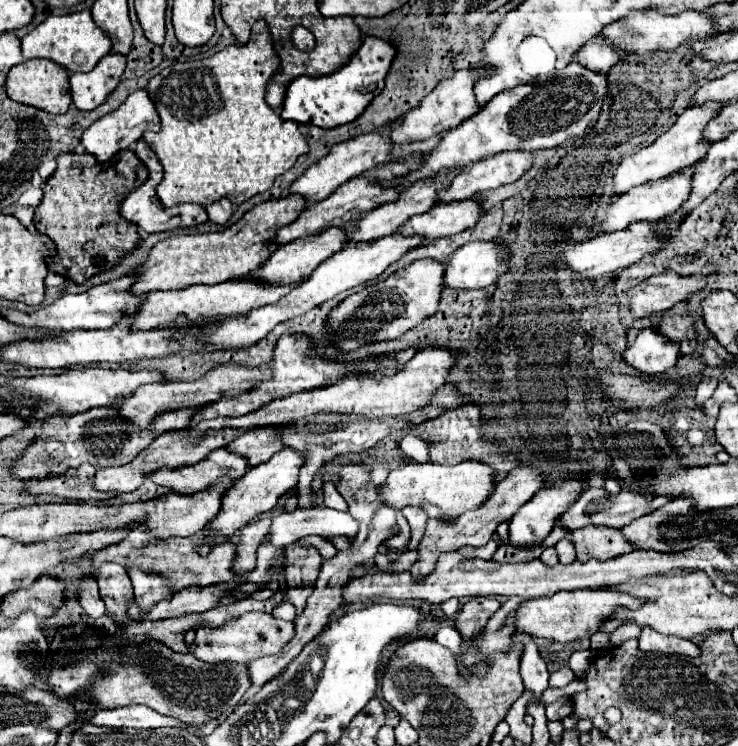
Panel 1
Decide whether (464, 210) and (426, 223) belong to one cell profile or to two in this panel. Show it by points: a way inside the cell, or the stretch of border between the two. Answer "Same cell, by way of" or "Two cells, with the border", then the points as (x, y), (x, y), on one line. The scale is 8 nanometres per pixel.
Same cell, by way of (445, 215)

